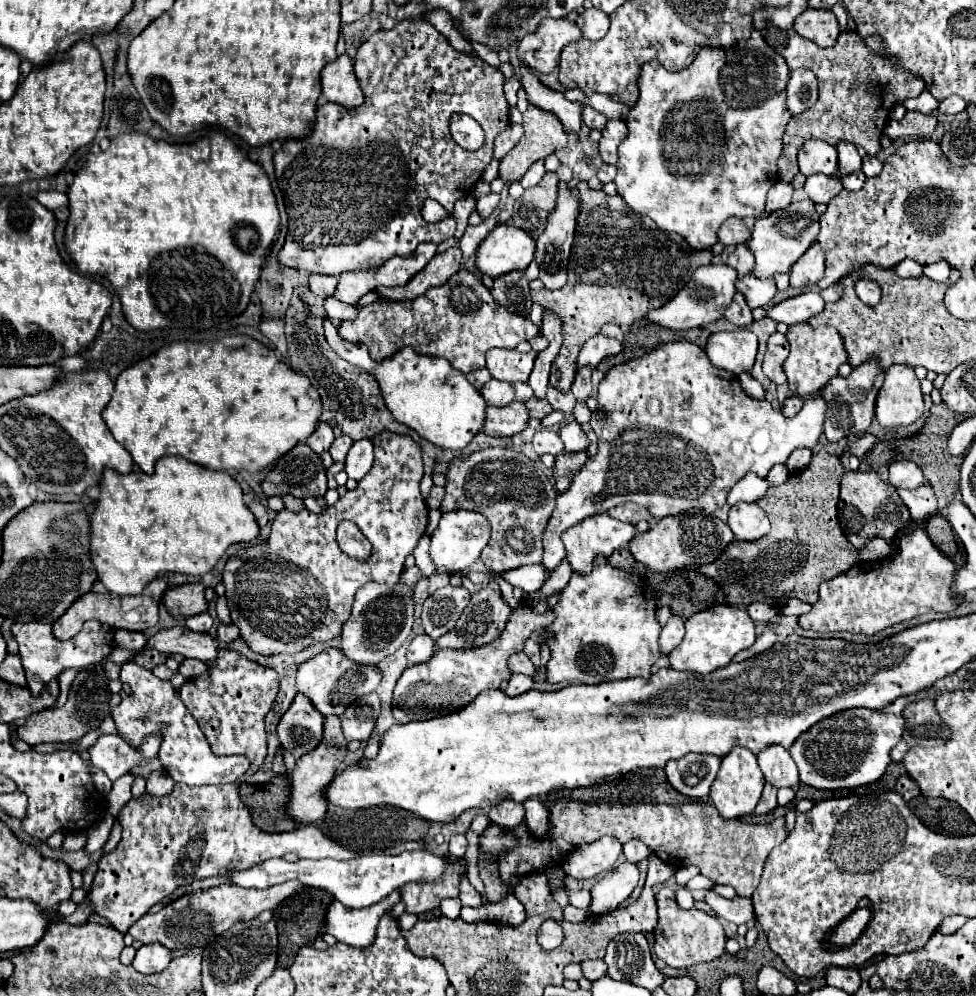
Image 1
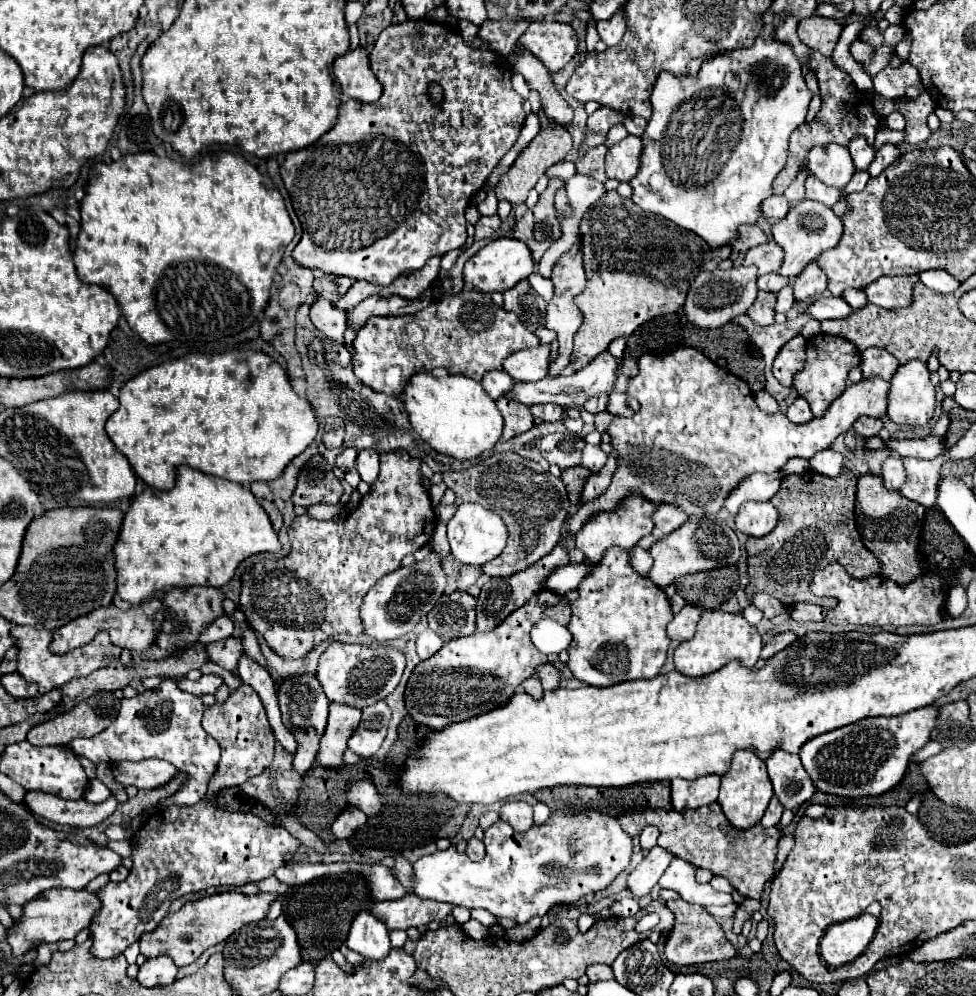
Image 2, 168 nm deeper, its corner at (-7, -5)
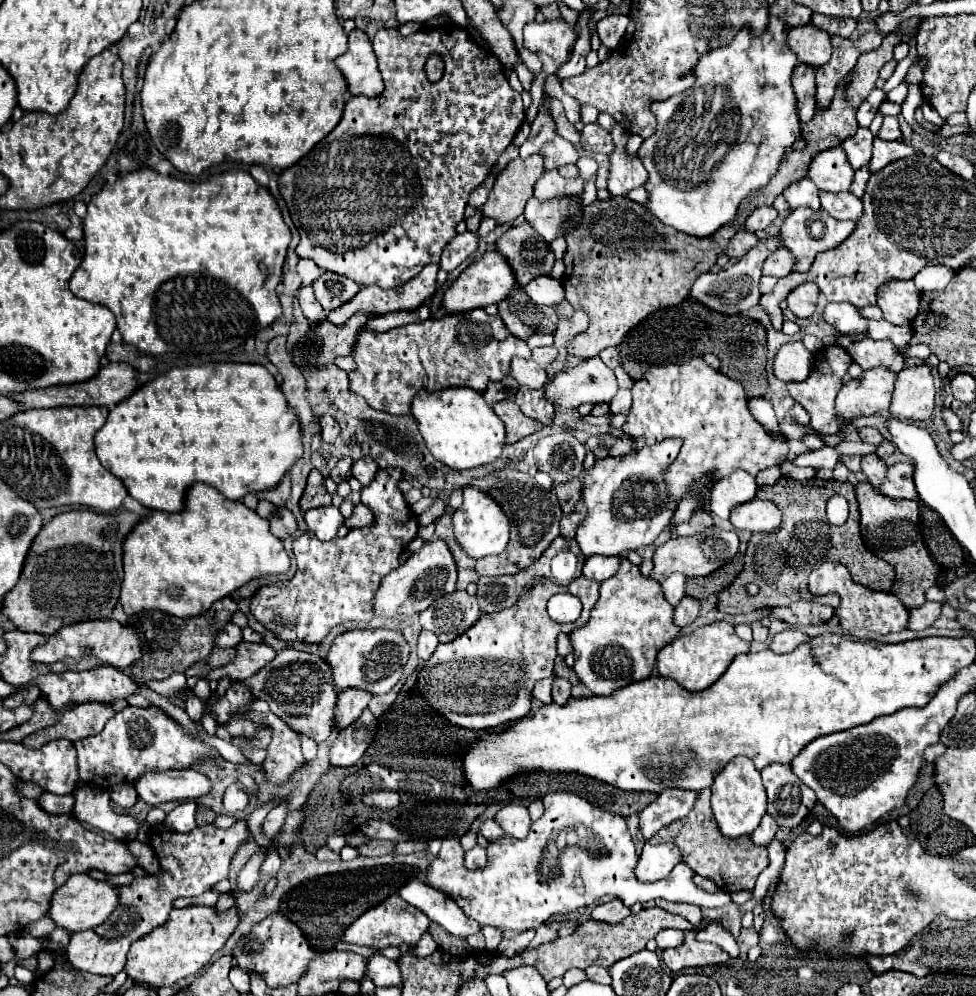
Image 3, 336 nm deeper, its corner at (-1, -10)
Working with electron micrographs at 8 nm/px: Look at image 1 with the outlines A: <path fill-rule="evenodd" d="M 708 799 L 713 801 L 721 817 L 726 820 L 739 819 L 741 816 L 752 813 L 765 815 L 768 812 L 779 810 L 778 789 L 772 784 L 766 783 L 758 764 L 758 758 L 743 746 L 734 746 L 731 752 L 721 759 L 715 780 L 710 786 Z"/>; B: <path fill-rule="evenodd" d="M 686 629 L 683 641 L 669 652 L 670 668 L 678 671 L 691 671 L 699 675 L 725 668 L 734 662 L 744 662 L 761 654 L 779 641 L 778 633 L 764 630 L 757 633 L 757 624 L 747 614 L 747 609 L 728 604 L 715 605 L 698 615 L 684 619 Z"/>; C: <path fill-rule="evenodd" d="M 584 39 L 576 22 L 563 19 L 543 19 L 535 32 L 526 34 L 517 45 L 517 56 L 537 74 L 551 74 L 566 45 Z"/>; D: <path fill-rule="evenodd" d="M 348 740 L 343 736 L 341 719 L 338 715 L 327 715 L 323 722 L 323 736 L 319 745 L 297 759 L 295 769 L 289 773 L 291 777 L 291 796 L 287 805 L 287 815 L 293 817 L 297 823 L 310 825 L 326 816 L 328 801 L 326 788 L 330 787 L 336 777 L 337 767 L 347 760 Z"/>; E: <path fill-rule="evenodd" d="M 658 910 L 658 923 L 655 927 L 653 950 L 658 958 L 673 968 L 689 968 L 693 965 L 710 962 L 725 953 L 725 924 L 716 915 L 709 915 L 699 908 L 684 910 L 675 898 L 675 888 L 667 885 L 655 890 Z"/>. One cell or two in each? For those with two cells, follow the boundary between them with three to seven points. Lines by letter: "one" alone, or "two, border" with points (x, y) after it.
A: two, border (765, 782), (755, 806), (755, 812)
B: two, border (759, 634), (748, 647), (739, 651), (733, 659)
C: one
D: one
E: one

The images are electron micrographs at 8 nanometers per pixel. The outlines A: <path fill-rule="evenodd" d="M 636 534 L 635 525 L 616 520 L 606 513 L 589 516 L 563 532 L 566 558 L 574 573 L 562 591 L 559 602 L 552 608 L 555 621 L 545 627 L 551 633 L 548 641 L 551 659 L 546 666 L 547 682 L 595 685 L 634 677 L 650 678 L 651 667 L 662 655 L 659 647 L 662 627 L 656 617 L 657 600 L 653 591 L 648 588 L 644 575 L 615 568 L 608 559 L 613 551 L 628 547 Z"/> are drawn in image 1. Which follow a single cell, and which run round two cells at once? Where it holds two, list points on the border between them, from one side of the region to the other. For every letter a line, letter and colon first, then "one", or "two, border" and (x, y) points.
A: two, border (607, 556), (599, 555), (587, 573), (574, 572)

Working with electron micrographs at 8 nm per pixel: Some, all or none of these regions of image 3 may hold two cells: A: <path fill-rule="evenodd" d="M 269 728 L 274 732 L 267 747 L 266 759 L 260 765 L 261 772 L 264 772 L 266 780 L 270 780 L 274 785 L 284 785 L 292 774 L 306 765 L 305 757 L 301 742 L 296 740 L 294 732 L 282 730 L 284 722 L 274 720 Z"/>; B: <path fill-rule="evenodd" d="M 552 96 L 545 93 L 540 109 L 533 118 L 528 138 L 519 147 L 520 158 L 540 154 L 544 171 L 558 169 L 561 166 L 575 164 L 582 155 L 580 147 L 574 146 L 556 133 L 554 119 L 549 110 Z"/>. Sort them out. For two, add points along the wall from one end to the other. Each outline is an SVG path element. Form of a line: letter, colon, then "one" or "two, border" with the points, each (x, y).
A: one
B: one

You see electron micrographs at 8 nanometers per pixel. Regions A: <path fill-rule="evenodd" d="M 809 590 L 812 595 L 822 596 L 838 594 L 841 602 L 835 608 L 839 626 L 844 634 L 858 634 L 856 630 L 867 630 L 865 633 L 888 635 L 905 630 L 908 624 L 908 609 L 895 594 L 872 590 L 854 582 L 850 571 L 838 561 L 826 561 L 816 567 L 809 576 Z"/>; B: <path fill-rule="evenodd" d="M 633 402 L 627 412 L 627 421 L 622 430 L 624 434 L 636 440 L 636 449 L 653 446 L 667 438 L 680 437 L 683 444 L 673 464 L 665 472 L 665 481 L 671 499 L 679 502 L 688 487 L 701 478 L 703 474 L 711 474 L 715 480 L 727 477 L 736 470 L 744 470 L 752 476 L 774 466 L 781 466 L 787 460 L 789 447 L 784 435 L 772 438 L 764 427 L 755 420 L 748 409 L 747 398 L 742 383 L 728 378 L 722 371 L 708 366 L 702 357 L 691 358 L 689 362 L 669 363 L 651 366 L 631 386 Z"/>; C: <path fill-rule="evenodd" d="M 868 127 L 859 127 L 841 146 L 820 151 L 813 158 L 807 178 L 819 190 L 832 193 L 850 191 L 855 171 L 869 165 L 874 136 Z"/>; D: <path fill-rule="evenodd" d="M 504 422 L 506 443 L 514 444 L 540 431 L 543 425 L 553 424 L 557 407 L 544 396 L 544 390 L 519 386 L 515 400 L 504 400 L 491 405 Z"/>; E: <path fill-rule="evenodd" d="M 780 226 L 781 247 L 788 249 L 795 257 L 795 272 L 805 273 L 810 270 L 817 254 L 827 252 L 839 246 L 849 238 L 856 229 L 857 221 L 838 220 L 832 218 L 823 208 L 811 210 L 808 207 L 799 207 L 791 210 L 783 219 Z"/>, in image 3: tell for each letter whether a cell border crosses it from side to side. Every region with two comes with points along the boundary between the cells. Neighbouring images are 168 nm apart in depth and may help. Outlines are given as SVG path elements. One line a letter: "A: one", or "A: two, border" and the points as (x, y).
A: one
B: one
C: two, border (841, 146), (847, 161), (854, 171)
D: two, border (515, 400), (515, 403), (525, 415), (537, 420), (542, 425)
E: one

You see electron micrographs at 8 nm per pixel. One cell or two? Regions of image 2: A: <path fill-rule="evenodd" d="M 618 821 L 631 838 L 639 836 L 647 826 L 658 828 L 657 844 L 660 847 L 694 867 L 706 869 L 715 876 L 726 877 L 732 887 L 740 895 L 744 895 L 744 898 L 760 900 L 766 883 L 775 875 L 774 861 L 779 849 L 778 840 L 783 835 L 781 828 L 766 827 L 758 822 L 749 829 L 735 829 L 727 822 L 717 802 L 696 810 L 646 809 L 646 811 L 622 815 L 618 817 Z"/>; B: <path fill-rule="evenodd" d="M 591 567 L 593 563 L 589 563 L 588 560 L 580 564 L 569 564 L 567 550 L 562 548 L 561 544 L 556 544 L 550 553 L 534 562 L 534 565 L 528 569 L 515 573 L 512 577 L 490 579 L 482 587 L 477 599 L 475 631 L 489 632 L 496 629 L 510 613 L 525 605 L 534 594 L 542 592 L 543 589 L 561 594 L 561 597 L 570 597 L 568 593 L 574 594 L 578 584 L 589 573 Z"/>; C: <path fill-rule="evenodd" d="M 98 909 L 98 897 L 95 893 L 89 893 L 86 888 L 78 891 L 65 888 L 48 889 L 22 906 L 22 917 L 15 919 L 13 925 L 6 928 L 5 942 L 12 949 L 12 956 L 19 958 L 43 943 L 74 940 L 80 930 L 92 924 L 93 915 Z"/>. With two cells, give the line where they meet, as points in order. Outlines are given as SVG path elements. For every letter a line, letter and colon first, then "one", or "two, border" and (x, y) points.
A: one
B: two, border (568, 564), (559, 564), (551, 571), (545, 577), (544, 588)
C: one

